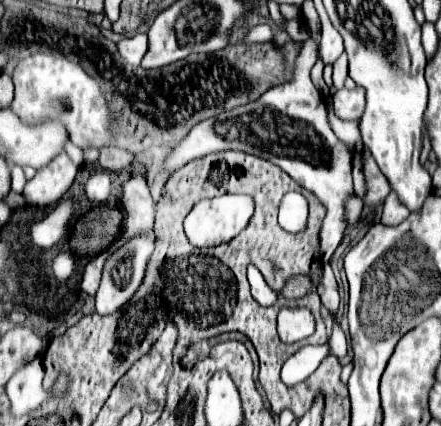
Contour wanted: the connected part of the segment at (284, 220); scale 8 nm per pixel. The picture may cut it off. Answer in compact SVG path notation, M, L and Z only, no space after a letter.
M288 192L280 200L278 220L280 226L288 232L300 232L306 228L308 202L298 192Z

